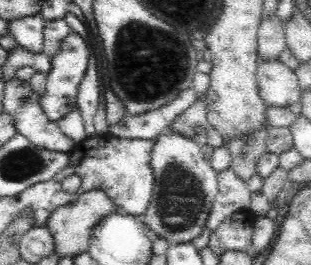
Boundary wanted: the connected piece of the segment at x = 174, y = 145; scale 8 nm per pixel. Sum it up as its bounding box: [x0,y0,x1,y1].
[145,132,219,244]

